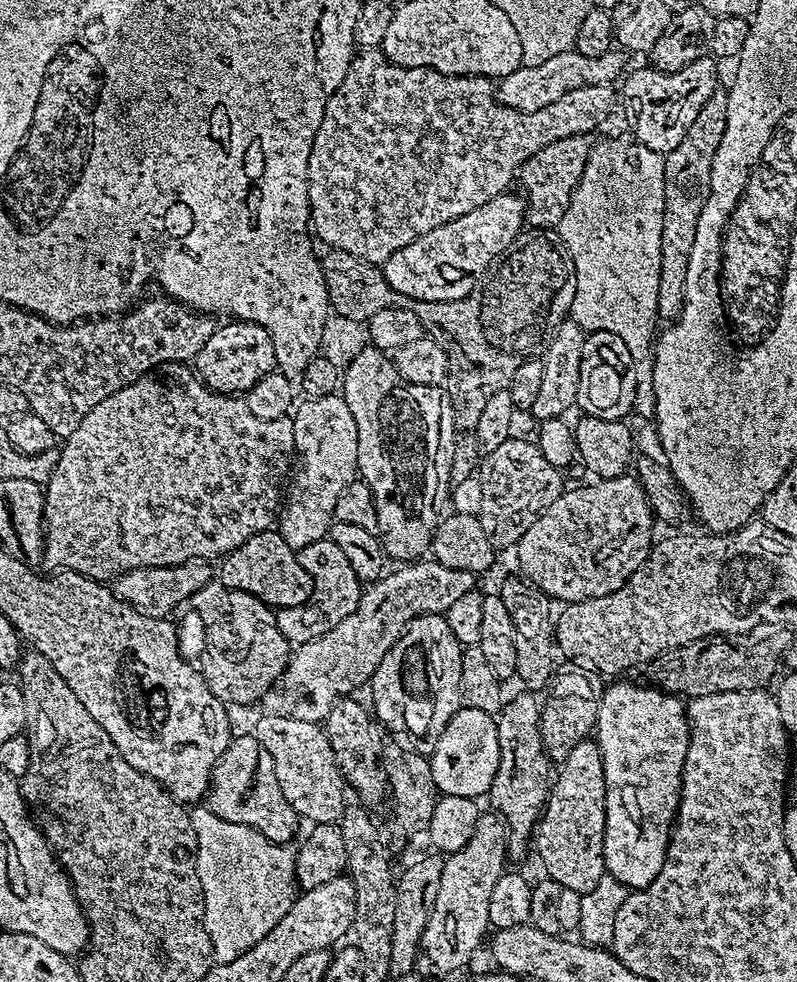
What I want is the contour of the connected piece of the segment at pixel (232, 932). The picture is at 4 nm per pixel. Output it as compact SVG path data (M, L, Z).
M207 810L201 812L202 814L200 817L198 815L195 817L194 823L196 825L196 841L198 842L196 869L200 875L200 885L204 891L204 925L210 934L213 957L215 957L219 963L225 964L234 958L238 958L246 950L253 948L254 945L256 945L257 942L261 940L278 921L280 921L282 914L286 914L286 910L290 907L294 899L294 891L292 892L292 888L294 889L294 856L285 845L270 843L265 836L258 834L252 828L247 828L246 826L235 824L234 822L226 822L222 818L213 816L212 813Z

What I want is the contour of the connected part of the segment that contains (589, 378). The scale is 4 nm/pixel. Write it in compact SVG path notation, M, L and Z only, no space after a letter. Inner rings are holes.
M590 332L582 346L581 374L579 375L575 407L585 416L624 420L633 411L636 378L632 351L609 332Z

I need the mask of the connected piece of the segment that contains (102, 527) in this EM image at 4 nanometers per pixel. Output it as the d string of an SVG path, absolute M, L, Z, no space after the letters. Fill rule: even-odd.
M183 363L163 365L162 370L153 371L136 380L130 386L110 394L86 418L82 418L79 426L67 436L59 449L57 464L53 474L44 488L44 555L43 567L60 572L77 572L92 580L111 581L125 572L139 568L172 567L187 565L187 560L204 560L207 556L223 558L242 542L246 542L254 534L267 532L273 527L282 508L282 493L285 491L284 479L294 468L296 443L294 442L294 419L291 415L277 420L254 418L250 414L247 399L234 396L223 396L220 392L211 392L196 375L191 367Z

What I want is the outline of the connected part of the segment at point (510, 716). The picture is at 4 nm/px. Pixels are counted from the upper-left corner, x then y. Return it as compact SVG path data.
M525 690L513 701L505 703L495 717L496 733L498 734L498 770L492 779L486 793L487 799L492 799L491 807L496 815L501 816L505 826L508 828L508 851L507 859L520 860L527 852L530 852L530 841L533 839L536 826L540 822L540 817L544 815L544 806L548 802L550 791L550 772L548 767L550 761L544 752L542 738L540 737L540 714L542 704L533 693Z

